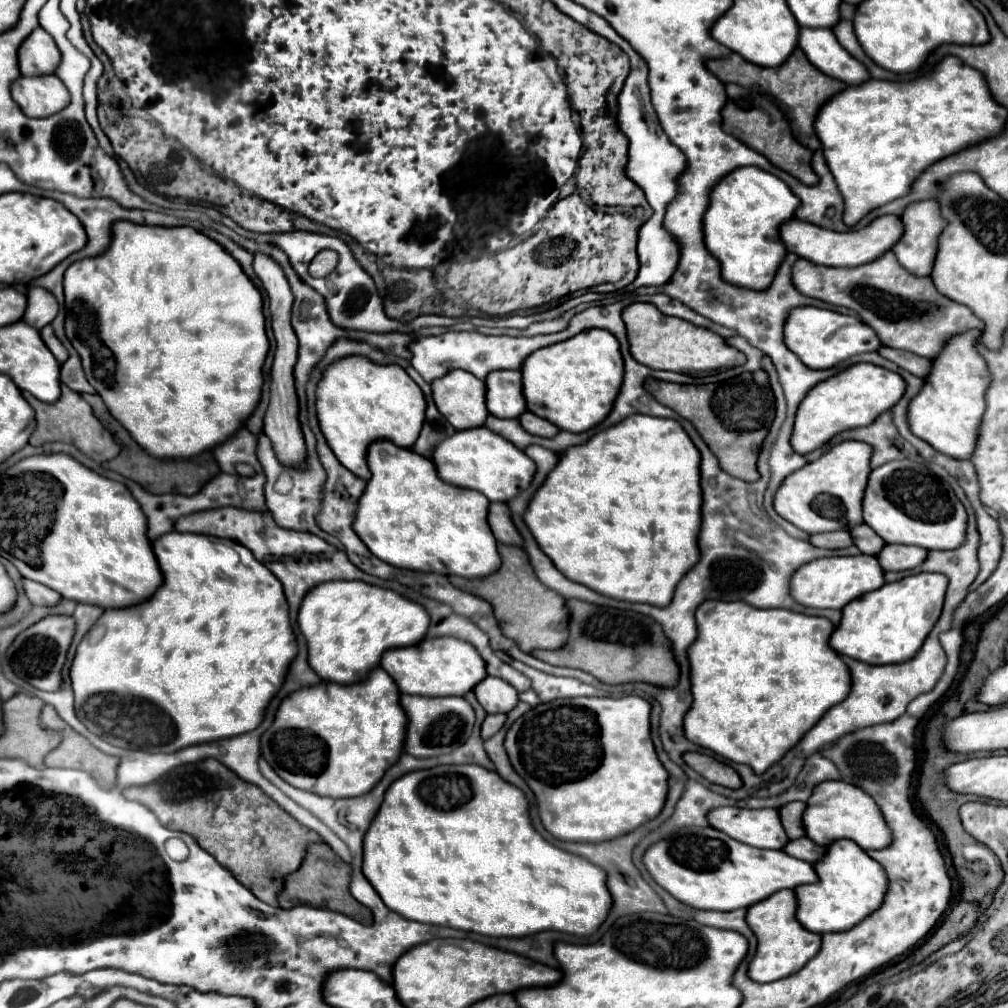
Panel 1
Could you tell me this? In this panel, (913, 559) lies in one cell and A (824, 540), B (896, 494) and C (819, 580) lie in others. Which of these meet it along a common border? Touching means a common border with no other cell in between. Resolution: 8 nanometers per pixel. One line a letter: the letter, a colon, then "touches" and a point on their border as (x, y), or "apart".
A: apart
B: touches (909, 544)
C: touches (880, 563)

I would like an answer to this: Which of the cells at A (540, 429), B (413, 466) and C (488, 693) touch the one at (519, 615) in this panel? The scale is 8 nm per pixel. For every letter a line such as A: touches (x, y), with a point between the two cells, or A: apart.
A: apart
B: touches (493, 572)
C: apart

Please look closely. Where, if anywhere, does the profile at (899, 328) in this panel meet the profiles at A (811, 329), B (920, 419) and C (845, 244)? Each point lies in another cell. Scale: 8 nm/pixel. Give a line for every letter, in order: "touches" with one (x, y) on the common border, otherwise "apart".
A: touches (871, 327)
B: touches (956, 335)
C: touches (844, 267)

